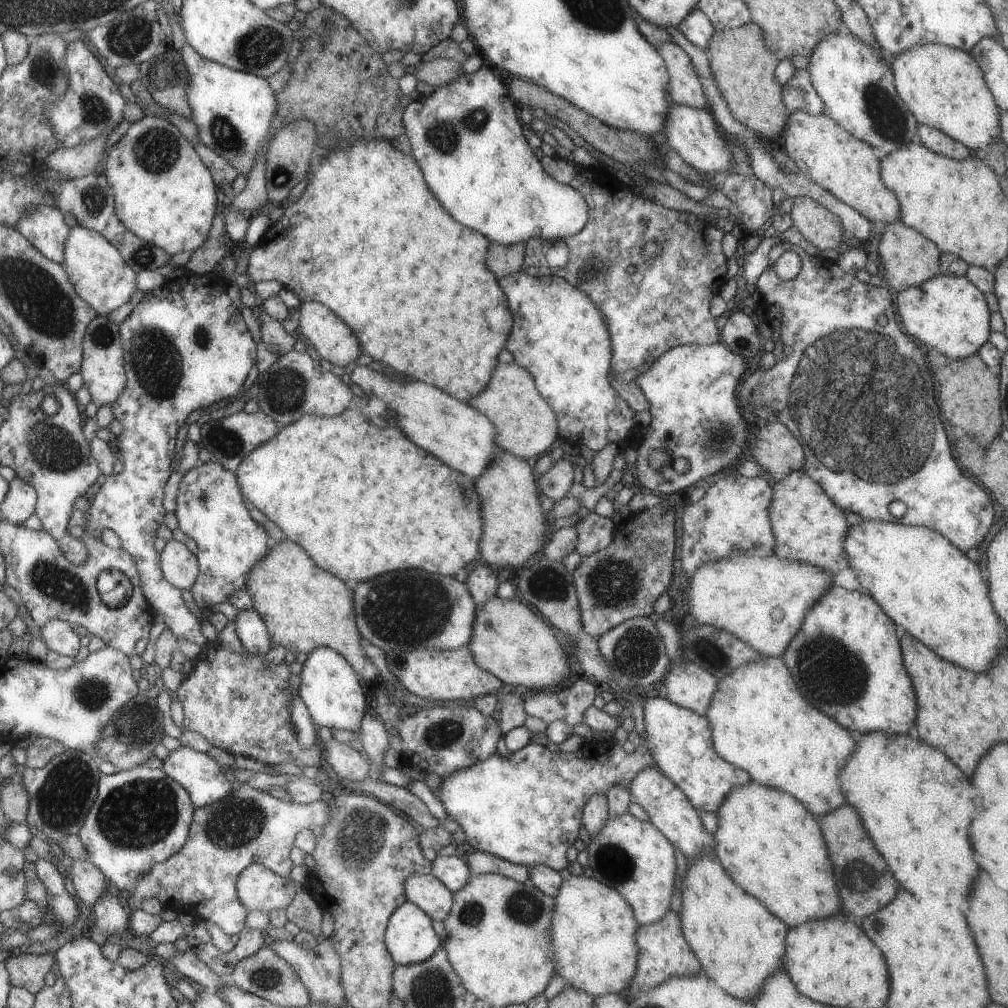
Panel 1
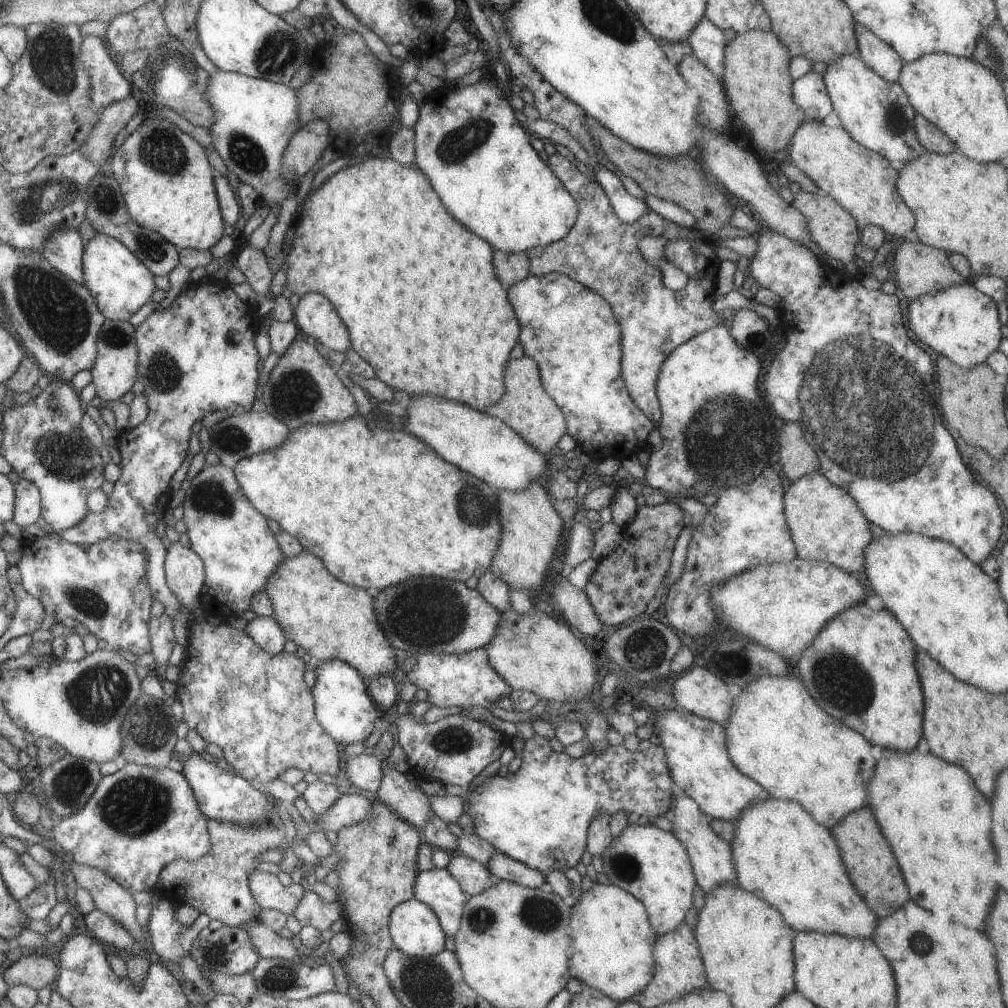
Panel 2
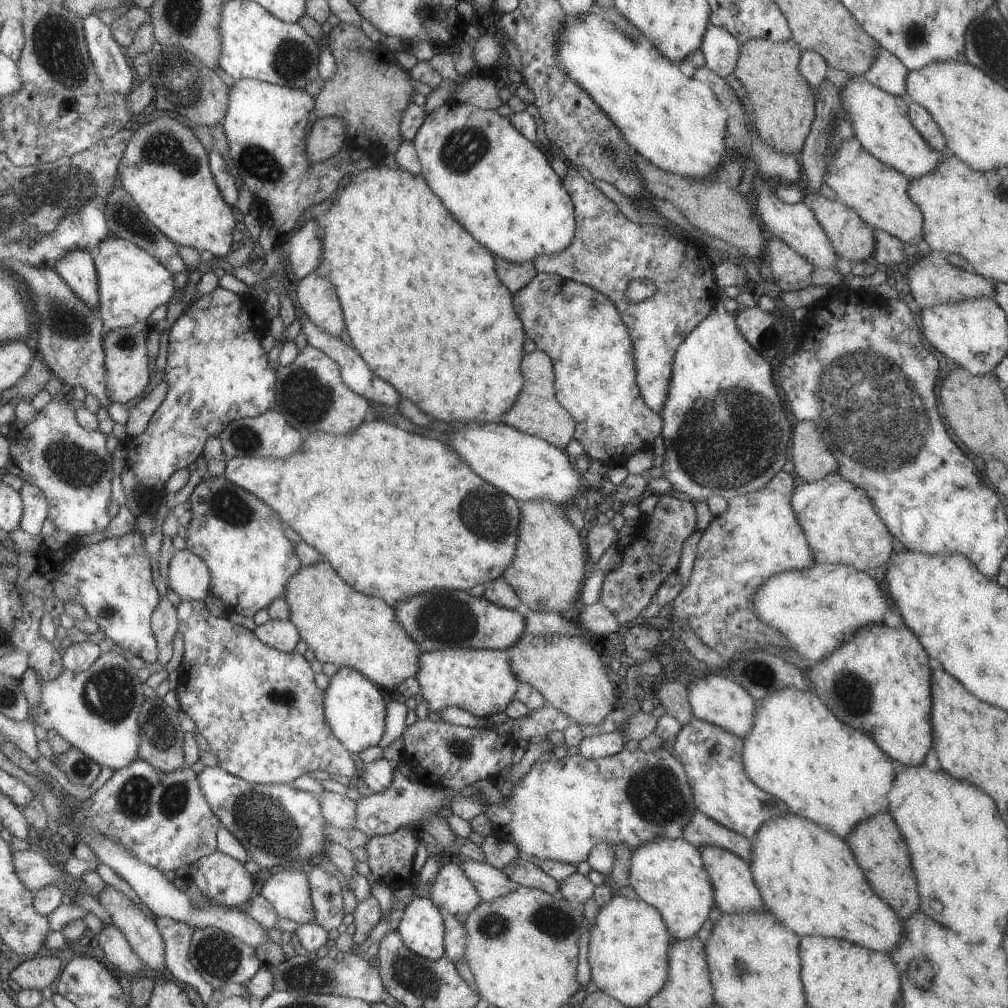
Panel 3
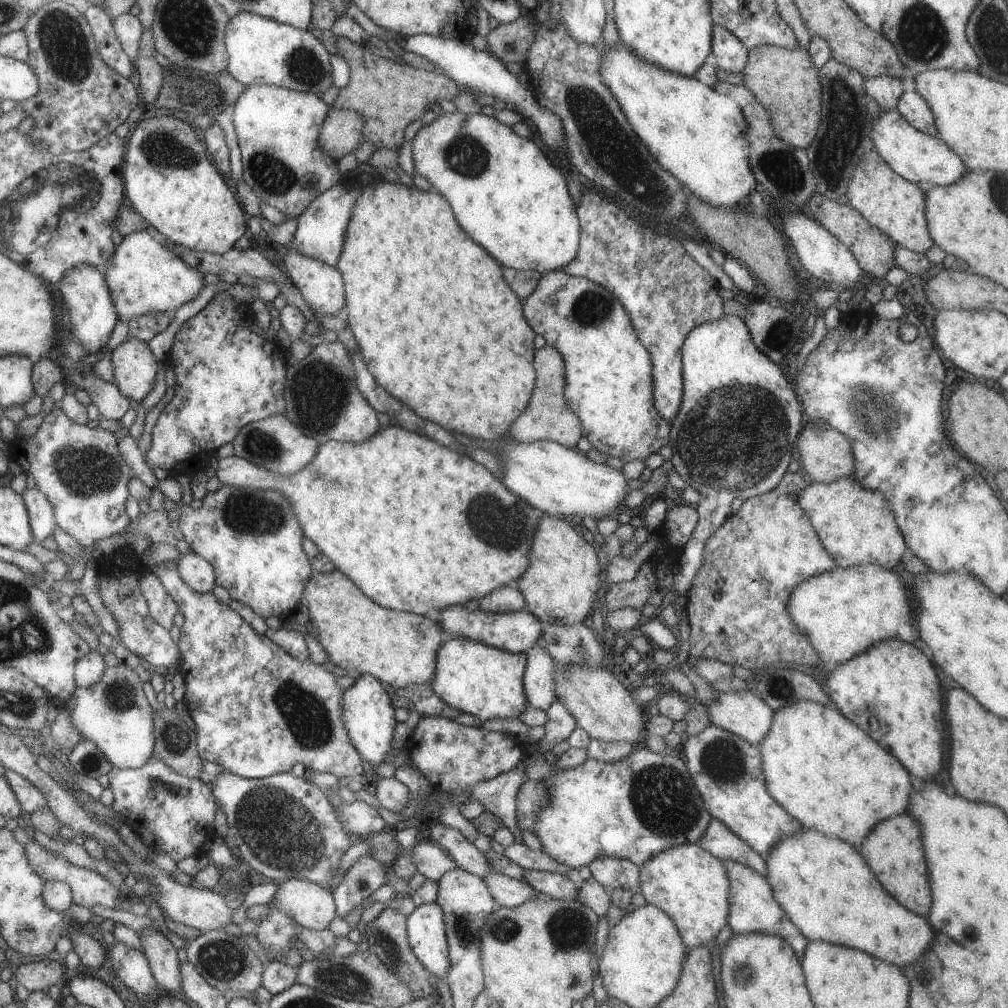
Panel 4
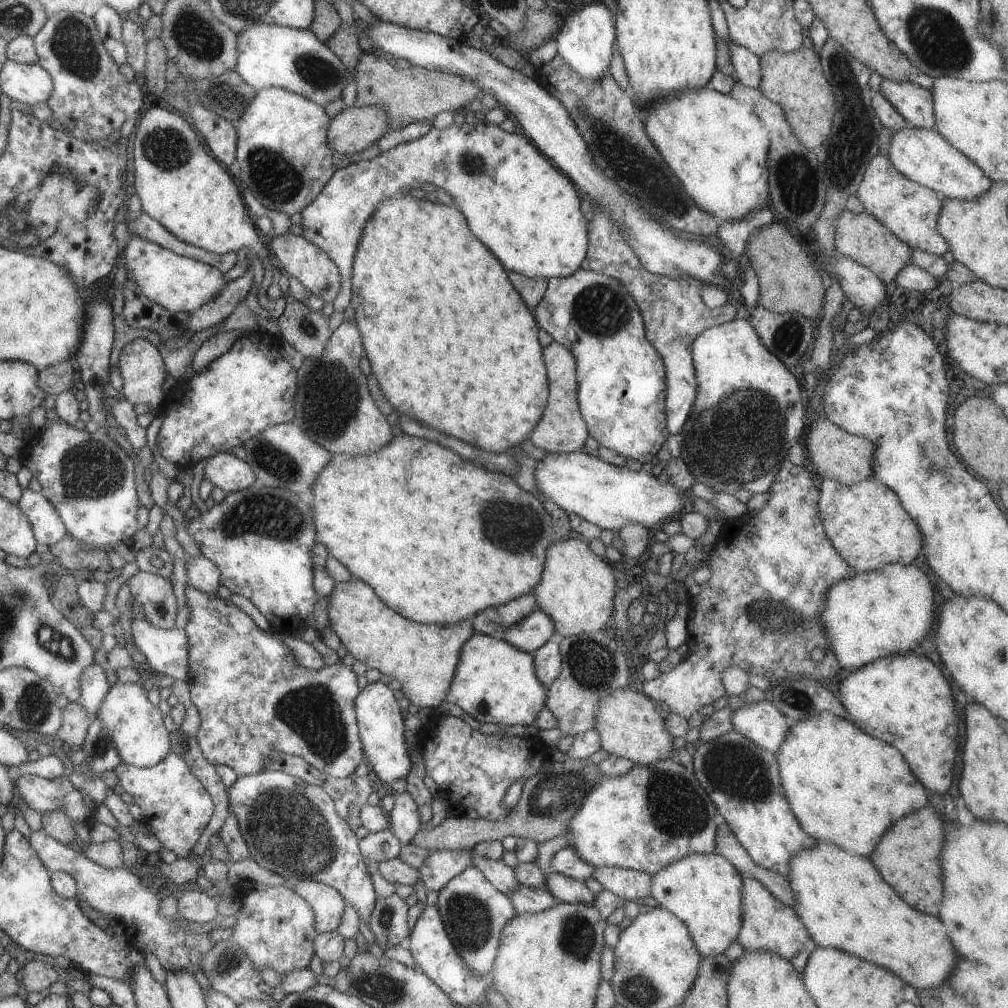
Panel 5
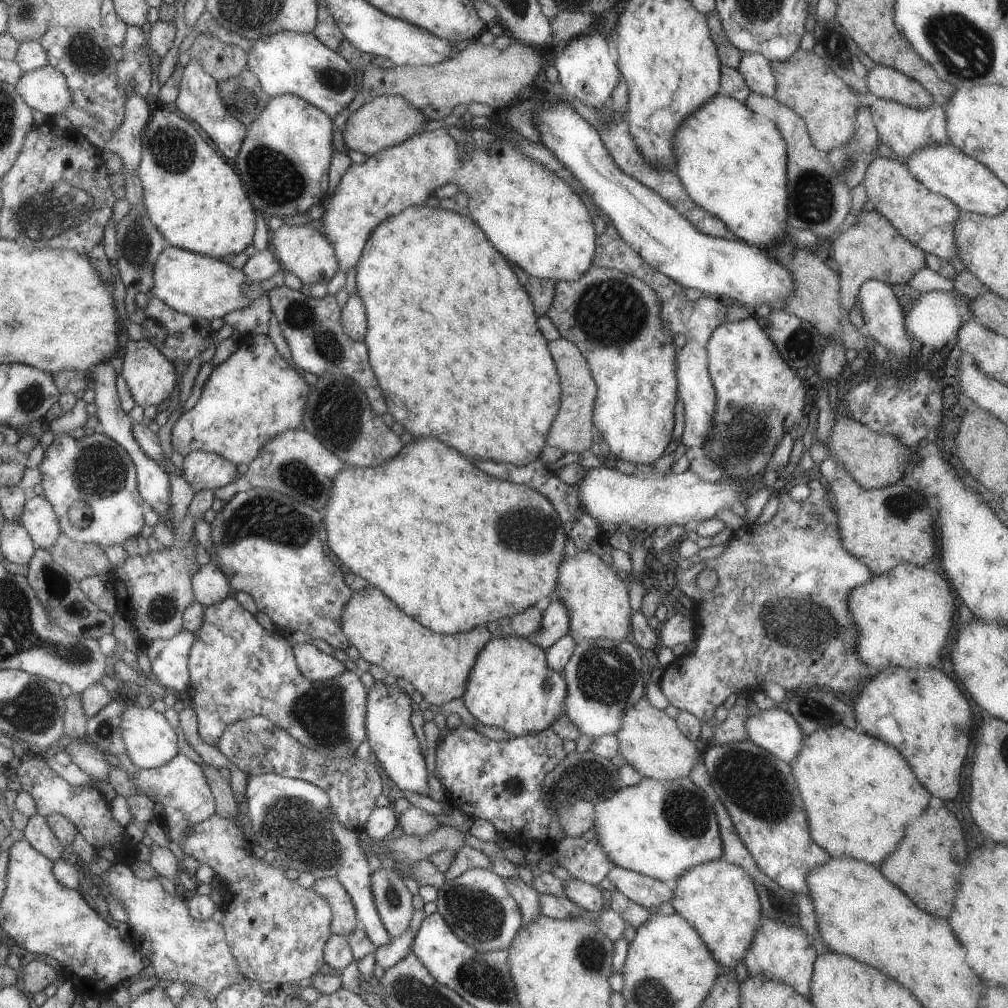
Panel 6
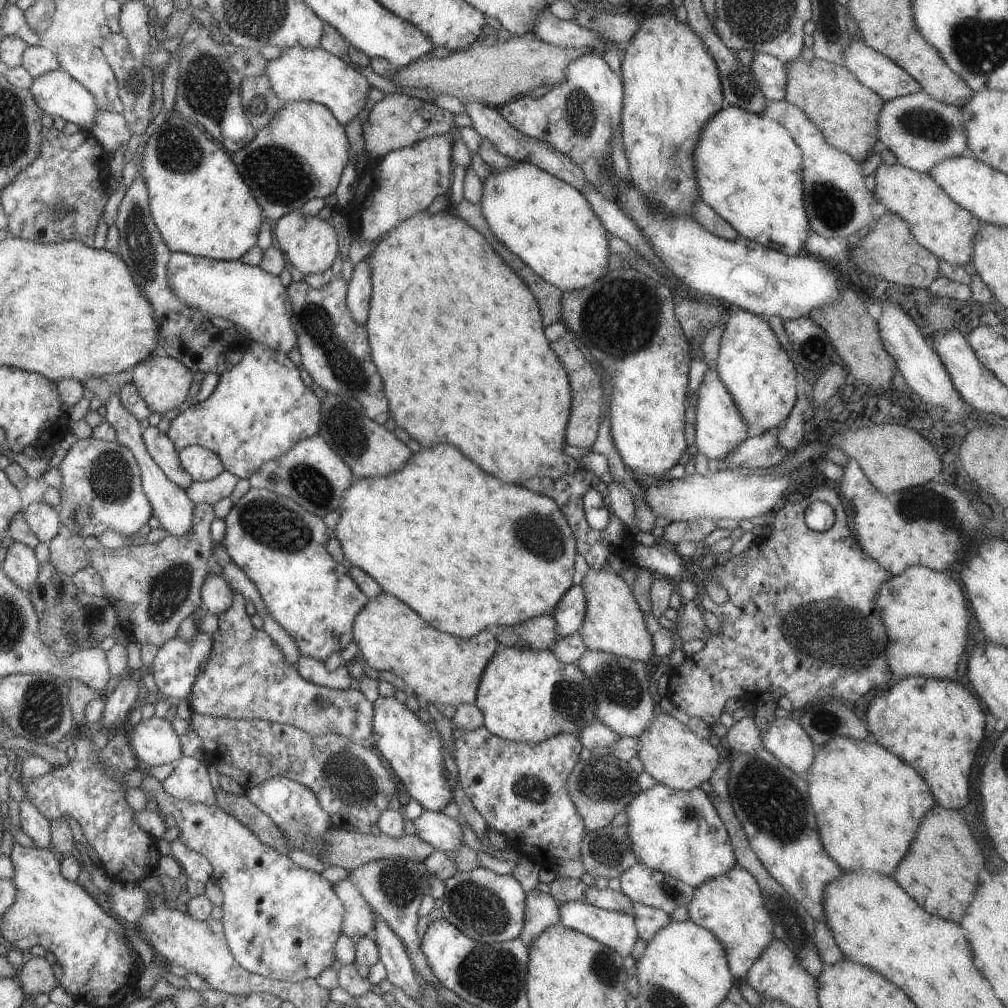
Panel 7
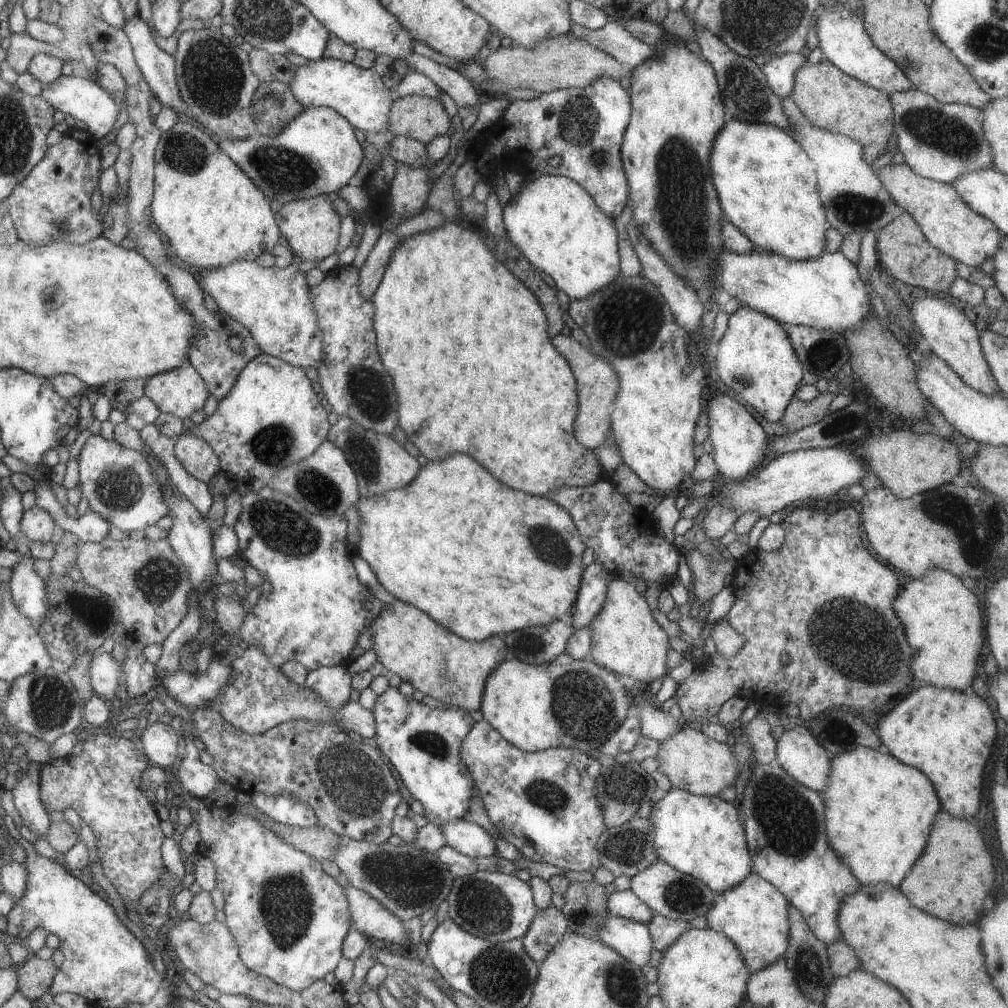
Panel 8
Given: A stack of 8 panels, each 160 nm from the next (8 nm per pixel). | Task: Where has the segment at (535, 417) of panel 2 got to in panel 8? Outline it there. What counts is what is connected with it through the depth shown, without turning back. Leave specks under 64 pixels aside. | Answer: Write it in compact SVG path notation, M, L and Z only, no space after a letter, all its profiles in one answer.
M560 333L551 340L555 350L567 360L575 380L577 380L577 418L573 422L573 434L575 440L586 449L592 450L597 446L603 446L606 434L610 431L610 409L616 397L618 389L617 376L609 368L609 364L593 352L589 353L581 344L571 336L563 336Z

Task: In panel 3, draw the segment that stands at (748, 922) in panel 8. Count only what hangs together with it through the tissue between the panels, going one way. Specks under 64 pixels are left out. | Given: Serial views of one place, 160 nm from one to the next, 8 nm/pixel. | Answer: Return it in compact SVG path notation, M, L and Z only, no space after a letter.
M655 837L630 851L628 885L637 898L659 912L672 939L696 934L714 905L712 888L697 847L685 839Z

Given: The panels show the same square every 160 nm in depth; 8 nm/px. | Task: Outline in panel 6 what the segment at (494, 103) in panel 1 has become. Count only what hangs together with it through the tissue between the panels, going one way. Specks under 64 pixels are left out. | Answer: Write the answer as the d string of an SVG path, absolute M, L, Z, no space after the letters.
M442 127L431 132L413 134L401 144L385 147L385 150L367 158L363 164L352 163L344 176L341 176L321 216L320 229L333 246L338 270L345 273L357 265L367 238L379 222L399 214L407 206L424 205L425 200L445 184L455 184L457 191L467 196L466 214L470 220L481 228L491 246L511 266L519 266L528 276L555 283L575 282L592 266L596 236L591 217L585 204L561 178L557 178L547 168L541 168L541 164L523 156L517 148L513 148L511 142L499 136L497 140L489 142L489 148L475 148L467 152L466 148L459 146L446 128Z

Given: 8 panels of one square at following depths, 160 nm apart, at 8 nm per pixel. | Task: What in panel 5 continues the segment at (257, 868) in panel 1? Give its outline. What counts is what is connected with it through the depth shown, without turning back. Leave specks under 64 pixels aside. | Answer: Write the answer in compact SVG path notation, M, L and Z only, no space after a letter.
M301 879L294 885L293 892L313 908L315 930L319 933L335 932L346 906L341 894L331 886L310 879Z

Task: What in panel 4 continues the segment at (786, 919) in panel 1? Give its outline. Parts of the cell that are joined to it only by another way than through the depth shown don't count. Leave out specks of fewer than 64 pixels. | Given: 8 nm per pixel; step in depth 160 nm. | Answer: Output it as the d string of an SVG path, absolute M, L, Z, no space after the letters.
M801 827L793 834L782 836L769 849L763 878L771 887L773 898L779 908L790 918L793 926L808 940L831 942L866 952L885 962L905 966L921 956L929 947L933 932L919 915L911 914L873 878L867 863L849 844L837 838L825 838L820 832Z

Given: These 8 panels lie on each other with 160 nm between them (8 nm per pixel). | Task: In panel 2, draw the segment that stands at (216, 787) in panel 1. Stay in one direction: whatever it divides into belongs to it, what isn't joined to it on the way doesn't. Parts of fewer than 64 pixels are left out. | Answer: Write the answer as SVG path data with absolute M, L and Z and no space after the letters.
M195 752L182 760L180 773L190 784L199 812L206 819L250 825L251 823L264 823L267 819L275 821L278 818L276 813L270 812L272 807L270 800L252 788L244 778L237 776L231 770L220 769L215 763L206 762Z

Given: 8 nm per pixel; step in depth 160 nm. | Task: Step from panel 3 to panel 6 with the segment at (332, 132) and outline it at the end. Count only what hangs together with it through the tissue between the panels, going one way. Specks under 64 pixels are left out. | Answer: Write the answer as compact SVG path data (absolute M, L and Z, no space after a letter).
M377 96L368 98L367 103L349 115L345 126L341 128L343 141L348 150L357 151L371 157L381 150L405 142L413 134L419 134L428 121L425 114L405 102L401 96Z

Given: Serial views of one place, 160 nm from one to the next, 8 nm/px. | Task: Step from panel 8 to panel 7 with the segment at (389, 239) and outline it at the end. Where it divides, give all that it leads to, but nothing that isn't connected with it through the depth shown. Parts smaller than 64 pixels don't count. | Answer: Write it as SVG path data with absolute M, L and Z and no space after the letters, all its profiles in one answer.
M365 258L354 264L345 297L350 317L358 325L364 325L367 320L371 296L370 290L370 270Z

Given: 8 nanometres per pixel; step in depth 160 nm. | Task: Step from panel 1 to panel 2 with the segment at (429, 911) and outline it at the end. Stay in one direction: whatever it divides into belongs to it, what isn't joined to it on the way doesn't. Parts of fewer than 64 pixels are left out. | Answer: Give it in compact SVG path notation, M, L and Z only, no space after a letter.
M425 867L420 870L414 882L413 896L433 911L446 936L455 934L469 896L445 869Z

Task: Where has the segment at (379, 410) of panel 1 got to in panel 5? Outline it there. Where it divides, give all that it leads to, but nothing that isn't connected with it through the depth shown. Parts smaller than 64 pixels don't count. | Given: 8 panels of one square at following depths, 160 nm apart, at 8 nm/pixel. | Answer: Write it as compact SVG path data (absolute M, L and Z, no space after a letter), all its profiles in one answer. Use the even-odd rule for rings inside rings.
M401 433L392 436L387 444L378 448L371 454L346 455L334 454L329 457L329 462L318 472L316 479L310 486L312 504L310 513L313 526L316 530L316 542L321 542L326 548L327 556L337 559L352 577L367 583L382 603L385 603L393 612L409 620L423 624L455 624L461 618L473 616L477 610L497 606L512 598L529 593L534 584L539 580L544 563L544 550L553 540L554 532L551 518L541 505L541 500L528 491L523 491L511 477L494 473L469 460L459 458L451 450L439 446L437 442L419 440ZM228 452L215 453L204 468L204 487L217 486L225 493L247 488L255 480L252 468Z

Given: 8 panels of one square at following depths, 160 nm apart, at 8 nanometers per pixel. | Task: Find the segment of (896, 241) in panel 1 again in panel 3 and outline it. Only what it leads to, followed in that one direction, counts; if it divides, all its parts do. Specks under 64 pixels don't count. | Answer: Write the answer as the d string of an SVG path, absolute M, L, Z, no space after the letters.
M930 253L920 254L919 260L907 270L907 282L910 294L920 309L943 303L956 303L966 298L993 296L992 281L974 272L965 272L947 262L947 259L931 256Z

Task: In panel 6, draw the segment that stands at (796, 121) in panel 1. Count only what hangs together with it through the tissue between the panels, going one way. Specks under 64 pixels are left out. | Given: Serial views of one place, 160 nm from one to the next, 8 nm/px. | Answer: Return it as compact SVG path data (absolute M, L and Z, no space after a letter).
M876 157L865 170L862 181L865 187L865 194L872 209L879 212L886 220L891 222L891 226L911 244L915 244L923 253L931 254L943 260L951 261L958 256L957 244L955 244L955 234L953 234L953 224L959 216L959 208L953 202L943 196L934 194L915 180L909 170L905 168L902 161L891 160L891 158Z

